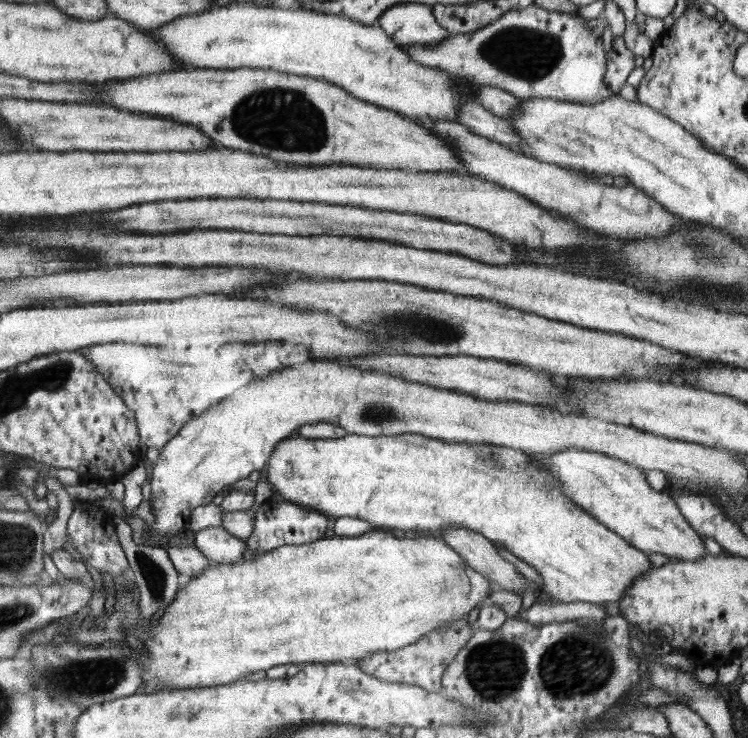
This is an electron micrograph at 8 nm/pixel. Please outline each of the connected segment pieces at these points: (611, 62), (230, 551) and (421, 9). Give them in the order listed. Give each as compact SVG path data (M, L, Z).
M623 36L613 38L612 47L607 57L606 86L614 94L618 94L626 84L626 78L634 70L634 53L624 44Z
M222 525L195 532L195 547L211 562L228 564L242 559L248 549L245 540L224 530Z
M401 3L390 7L376 23L400 46L433 45L451 35L442 28L430 5Z

